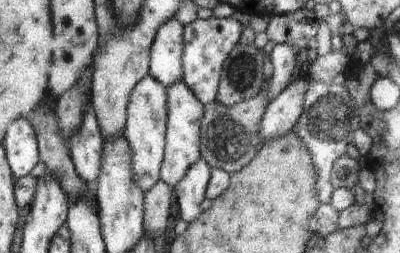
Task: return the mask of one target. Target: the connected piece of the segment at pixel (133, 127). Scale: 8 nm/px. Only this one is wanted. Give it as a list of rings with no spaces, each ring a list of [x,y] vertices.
[[[150,73],[147,74],[148,78],[144,77],[144,82],[140,82],[140,86],[136,87],[136,94],[132,94],[132,106],[128,106],[127,108],[127,119],[128,119],[128,134],[123,134],[123,136],[128,136],[127,141],[131,145],[132,149],[132,166],[133,170],[135,172],[135,180],[139,183],[139,185],[147,192],[147,190],[150,190],[154,184],[158,182],[158,178],[160,178],[160,164],[163,164],[162,162],[162,156],[164,156],[164,118],[166,118],[166,88],[164,88],[163,83],[159,81],[159,79],[155,79]]]

